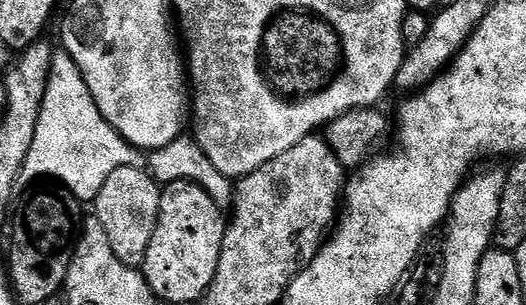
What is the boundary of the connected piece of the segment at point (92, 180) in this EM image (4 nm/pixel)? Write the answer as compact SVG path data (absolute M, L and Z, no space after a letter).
M55 51L52 55L50 82L46 86L42 112L39 114L34 143L19 172L17 191L25 191L38 178L52 179L78 197L83 203L95 201L106 179L115 170L143 165L141 151L128 144L98 110L77 63L68 52Z

